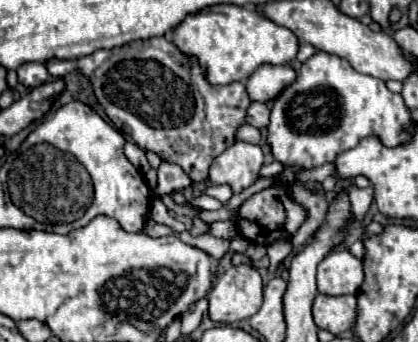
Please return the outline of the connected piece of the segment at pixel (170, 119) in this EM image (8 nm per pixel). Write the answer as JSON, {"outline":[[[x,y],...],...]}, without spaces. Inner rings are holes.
{"outline":[[[165,37],[133,41],[109,51],[95,51],[79,61],[53,57],[47,59],[45,67],[51,77],[63,77],[71,69],[81,69],[81,73],[91,79],[95,95],[115,127],[129,133],[143,151],[153,151],[163,161],[181,165],[193,183],[205,183],[213,153],[217,157],[235,143],[235,131],[245,123],[245,111],[251,103],[245,85],[239,81],[217,87],[209,85],[197,61],[179,53]],[[203,89],[207,89],[207,113]],[[177,141],[187,141],[189,151],[177,153],[173,149]]]}

